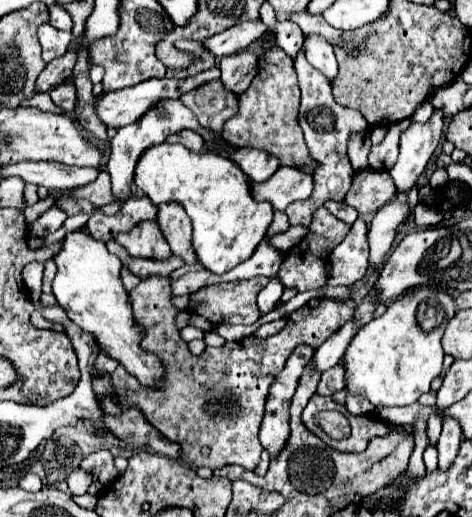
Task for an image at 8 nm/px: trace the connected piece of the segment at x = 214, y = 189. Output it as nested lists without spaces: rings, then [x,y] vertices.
[[[159,143],[141,153],[133,181],[153,205],[171,201],[183,205],[193,223],[191,245],[197,261],[215,275],[223,275],[247,261],[273,221],[271,203],[257,203],[251,197],[247,175],[231,159],[217,153],[199,155],[183,145]]]

